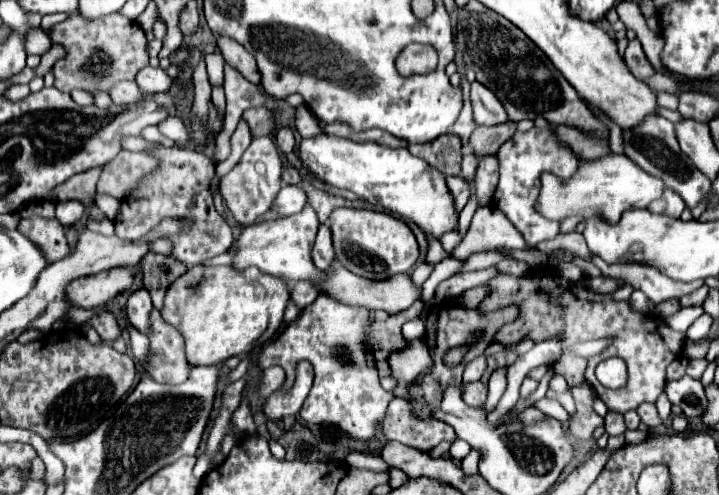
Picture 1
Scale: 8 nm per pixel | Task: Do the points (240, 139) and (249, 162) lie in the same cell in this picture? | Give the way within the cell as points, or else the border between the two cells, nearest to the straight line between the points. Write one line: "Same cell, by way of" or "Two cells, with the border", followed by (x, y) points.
Two cells, with the border (221, 178), (226, 176), (240, 162), (242, 154), (252, 143), (253, 136)

